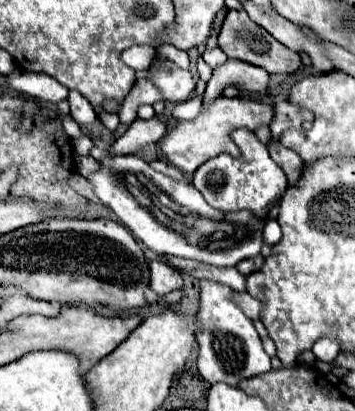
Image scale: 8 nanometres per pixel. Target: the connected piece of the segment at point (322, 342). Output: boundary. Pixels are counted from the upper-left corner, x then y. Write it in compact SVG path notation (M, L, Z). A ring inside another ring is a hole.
M323 337L323 339L319 339L315 345L313 345L313 349L311 349L313 353L315 353L315 357L319 359L319 361L325 361L325 363L331 363L337 355L339 355L339 343L337 341L333 341L333 339L329 339L329 337Z

